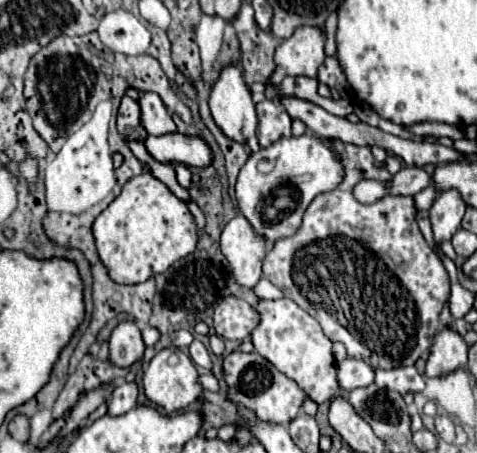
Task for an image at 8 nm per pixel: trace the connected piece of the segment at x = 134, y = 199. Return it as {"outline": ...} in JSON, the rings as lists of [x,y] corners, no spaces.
{"outline":[[[151,173],[131,177],[121,195],[95,219],[93,235],[99,257],[113,281],[135,285],[163,273],[197,245],[197,225],[187,205]]]}

